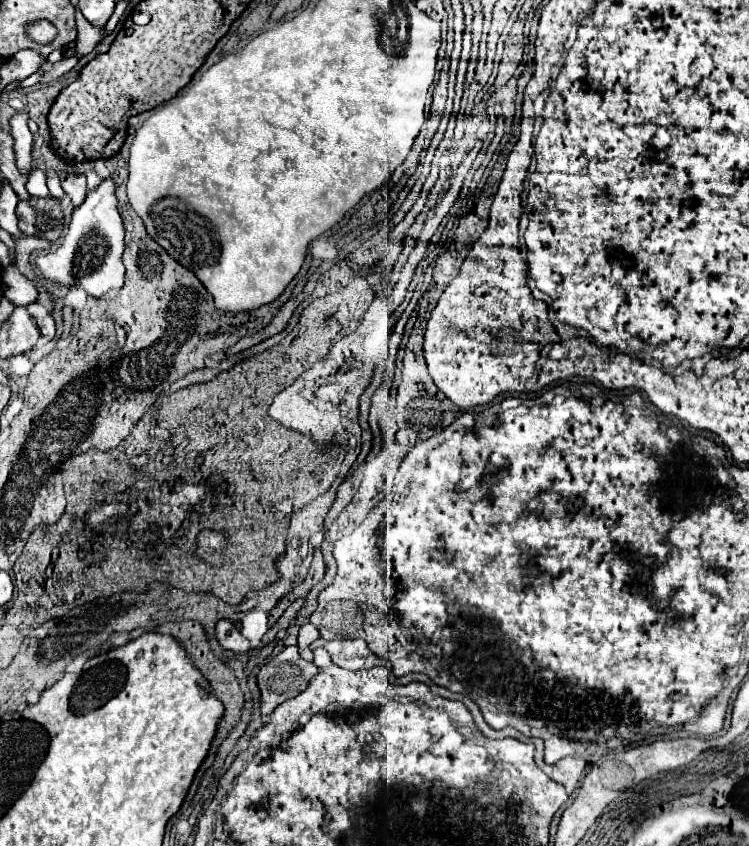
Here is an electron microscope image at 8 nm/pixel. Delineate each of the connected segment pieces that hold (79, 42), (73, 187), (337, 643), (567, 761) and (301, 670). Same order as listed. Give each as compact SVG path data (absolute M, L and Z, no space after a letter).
M76 9L76 27L78 27L78 39L76 39L76 53L86 55L90 53L102 39L104 39L104 29L98 27L90 27L86 23L86 19L80 15L80 11Z
M60 173L60 183L62 183L62 189L70 197L74 207L78 207L86 199L86 175Z
M316 639L312 649L316 647L324 647L332 655L332 661L344 669L358 669L358 649L368 649L364 639Z
M564 757L564 759L560 759L556 765L546 765L546 763L542 763L540 769L542 769L544 773L548 773L554 781L562 783L568 793L572 793L572 791L576 789L578 781L580 781L582 775L584 775L586 761L580 759L580 757Z
M296 645L286 647L274 659L266 661L258 673L258 687L262 691L262 717L268 719L280 703L302 693L316 673L318 667L312 661L304 661Z

